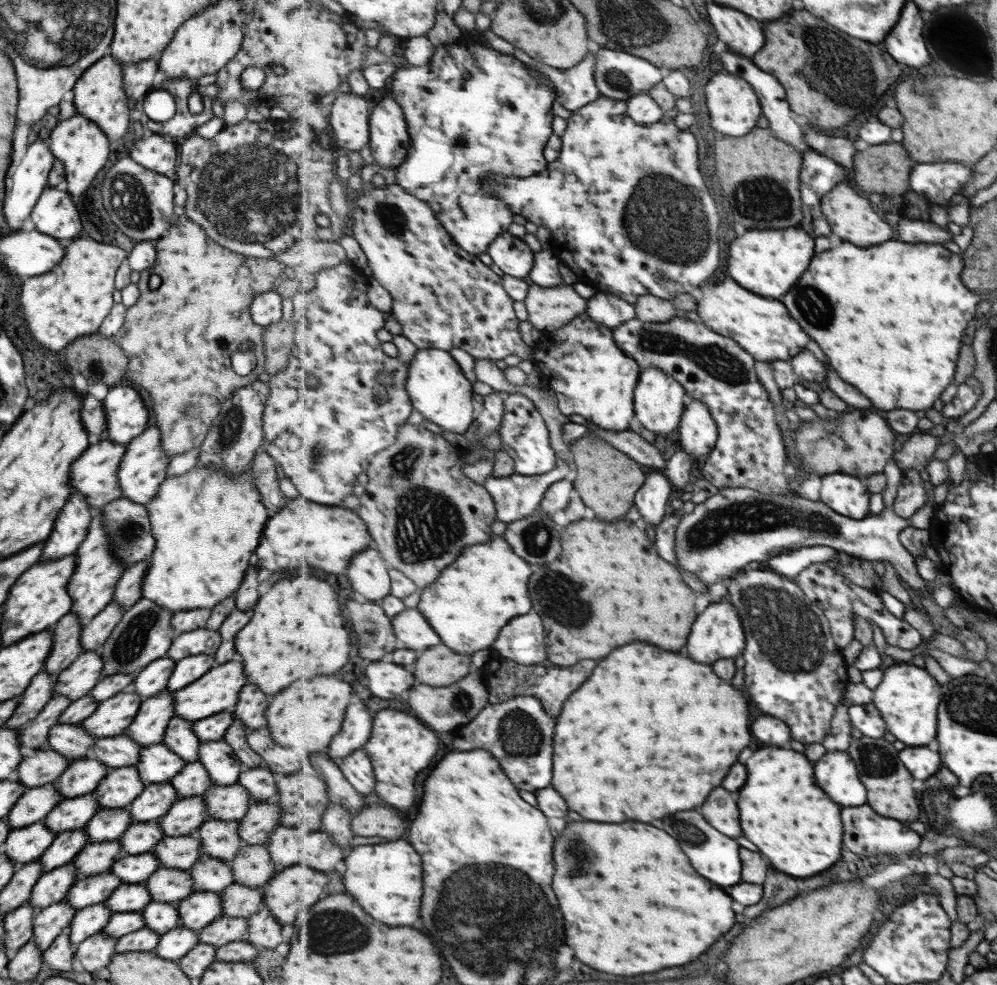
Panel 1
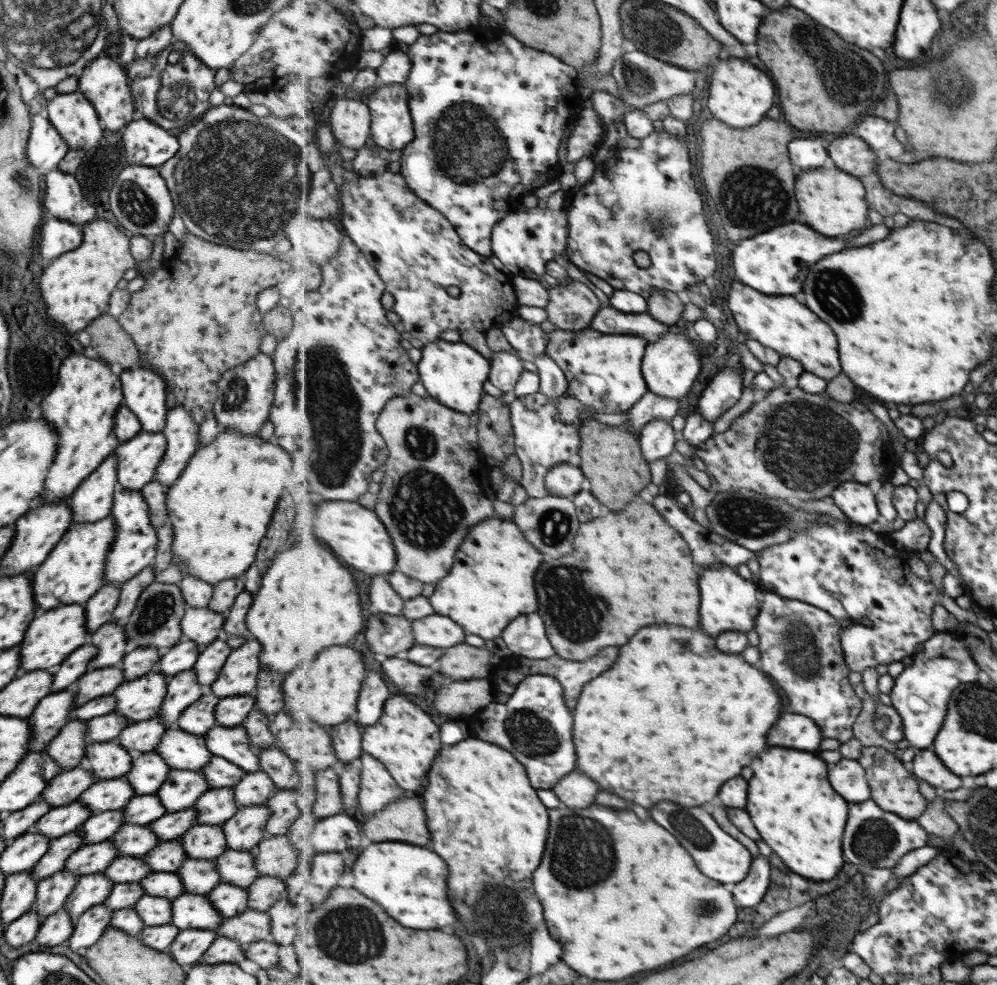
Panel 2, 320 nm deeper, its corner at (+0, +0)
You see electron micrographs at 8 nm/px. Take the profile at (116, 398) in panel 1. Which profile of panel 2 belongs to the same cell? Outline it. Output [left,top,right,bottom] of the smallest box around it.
[118,365,168,433]

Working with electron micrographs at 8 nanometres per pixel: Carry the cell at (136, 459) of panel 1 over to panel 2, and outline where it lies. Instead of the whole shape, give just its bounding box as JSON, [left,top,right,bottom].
[152,405,198,488]

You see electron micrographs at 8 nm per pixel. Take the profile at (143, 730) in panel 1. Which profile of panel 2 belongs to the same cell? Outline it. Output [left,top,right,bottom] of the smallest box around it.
[158,668,204,730]

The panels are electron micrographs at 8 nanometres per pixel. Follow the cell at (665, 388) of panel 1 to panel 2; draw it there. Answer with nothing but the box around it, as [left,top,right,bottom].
[642,333,702,399]

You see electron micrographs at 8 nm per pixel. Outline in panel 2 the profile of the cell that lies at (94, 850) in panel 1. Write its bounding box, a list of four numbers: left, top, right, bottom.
[110,824,161,857]

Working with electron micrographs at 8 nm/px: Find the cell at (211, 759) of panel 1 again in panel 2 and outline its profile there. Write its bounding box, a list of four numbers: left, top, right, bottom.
[203,724,260,773]

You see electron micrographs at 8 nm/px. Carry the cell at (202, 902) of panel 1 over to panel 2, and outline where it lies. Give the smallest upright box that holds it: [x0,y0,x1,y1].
[206,883,248,918]

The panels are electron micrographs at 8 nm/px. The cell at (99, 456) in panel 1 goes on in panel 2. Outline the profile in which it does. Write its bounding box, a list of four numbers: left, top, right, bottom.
[112,430,166,491]

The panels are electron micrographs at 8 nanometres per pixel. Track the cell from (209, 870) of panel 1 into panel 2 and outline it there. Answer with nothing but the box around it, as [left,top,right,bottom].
[215,850,260,889]

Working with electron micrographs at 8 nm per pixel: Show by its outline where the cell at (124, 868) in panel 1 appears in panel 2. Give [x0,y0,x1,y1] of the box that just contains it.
[142,840,184,873]

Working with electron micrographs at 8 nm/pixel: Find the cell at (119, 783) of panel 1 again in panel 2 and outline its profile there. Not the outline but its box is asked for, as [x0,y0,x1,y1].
[125,752,169,795]

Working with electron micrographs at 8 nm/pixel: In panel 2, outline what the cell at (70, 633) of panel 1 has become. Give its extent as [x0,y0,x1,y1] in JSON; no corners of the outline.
[84,584,120,635]

